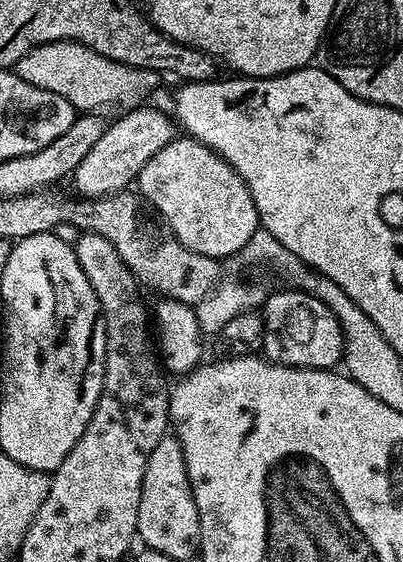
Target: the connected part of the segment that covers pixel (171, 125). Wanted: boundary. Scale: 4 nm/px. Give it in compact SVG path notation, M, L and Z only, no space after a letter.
M146 105L135 106L138 107L135 111L120 116L115 123L111 122L107 126L104 137L100 137L100 141L96 141L96 145L92 145L92 149L88 149L88 157L84 157L84 161L80 161L80 165L76 165L72 184L74 183L75 189L73 188L73 190L79 196L100 199L103 195L116 195L127 190L137 180L144 165L148 165L148 161L152 161L152 157L156 157L156 153L160 153L160 149L164 149L164 145L168 145L176 138L175 120L167 112L166 116L164 112L157 111L154 107L142 106Z

